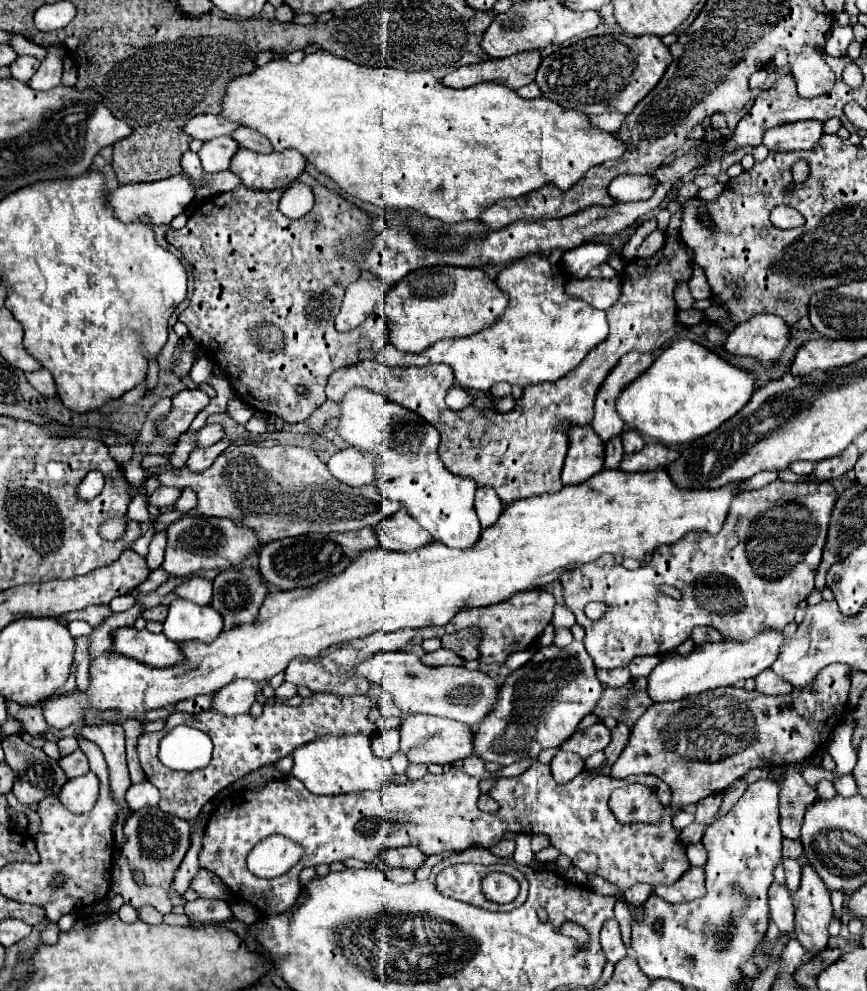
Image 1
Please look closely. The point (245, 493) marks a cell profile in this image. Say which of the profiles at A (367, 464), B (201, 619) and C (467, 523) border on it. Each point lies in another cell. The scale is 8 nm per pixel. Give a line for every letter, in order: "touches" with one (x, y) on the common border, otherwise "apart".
A: touches (344, 482)
B: apart
C: touches (386, 498)

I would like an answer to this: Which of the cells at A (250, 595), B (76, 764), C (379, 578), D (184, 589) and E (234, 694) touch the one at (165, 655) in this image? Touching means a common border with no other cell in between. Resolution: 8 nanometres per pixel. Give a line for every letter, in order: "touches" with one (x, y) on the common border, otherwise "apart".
A: apart
B: apart
C: touches (150, 664)
D: apart
E: apart

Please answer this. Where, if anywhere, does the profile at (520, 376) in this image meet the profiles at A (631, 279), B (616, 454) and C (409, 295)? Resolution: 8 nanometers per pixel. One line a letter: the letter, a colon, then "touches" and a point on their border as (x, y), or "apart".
A: touches (580, 362)
B: apart
C: touches (462, 336)

